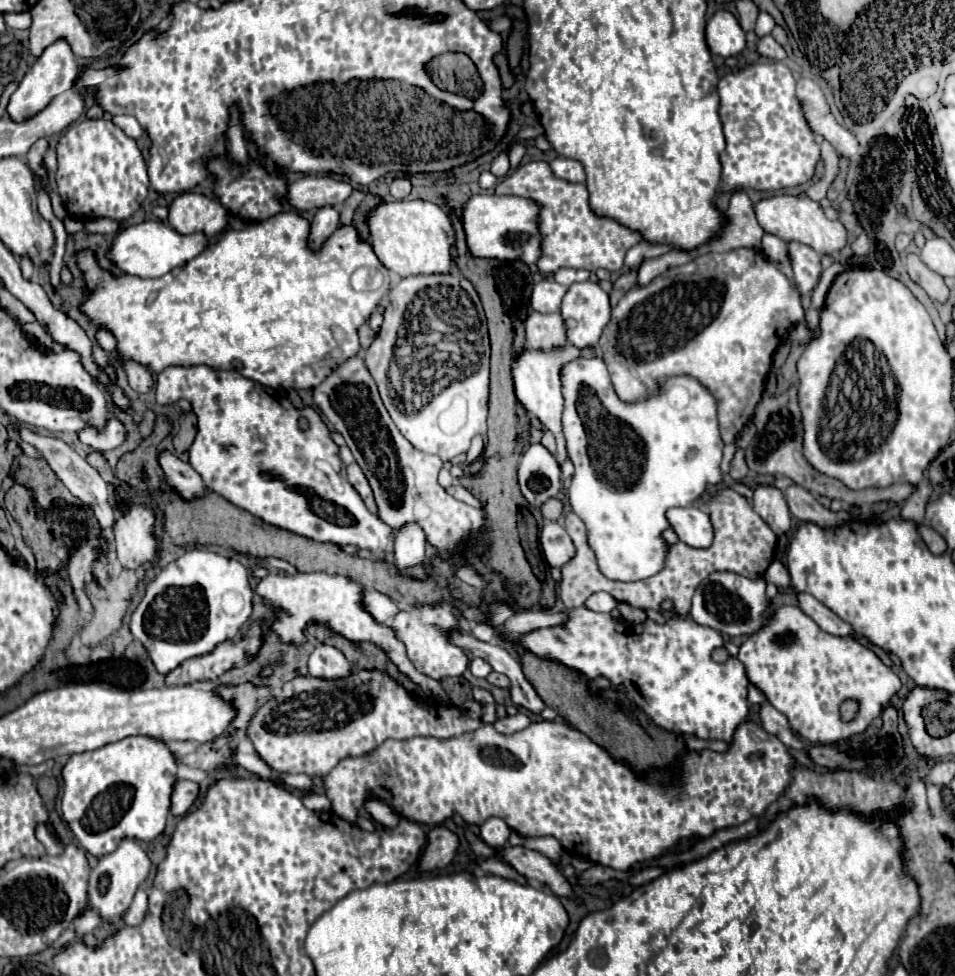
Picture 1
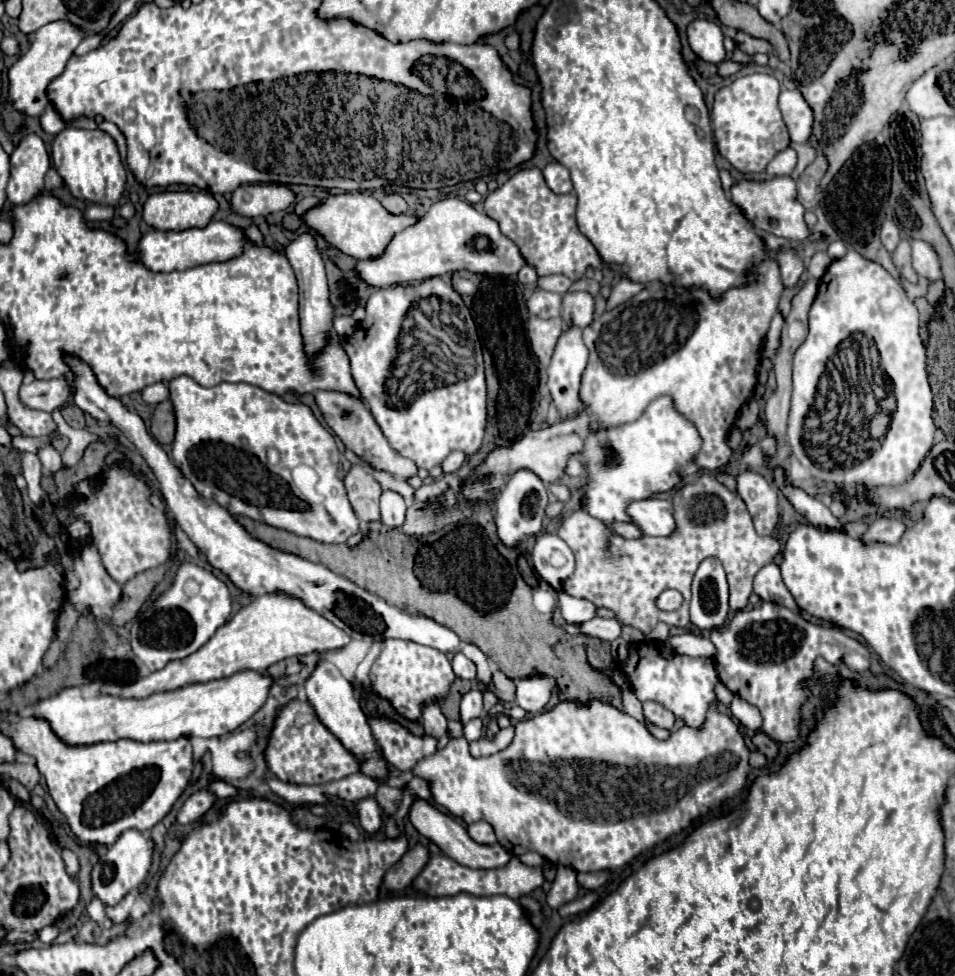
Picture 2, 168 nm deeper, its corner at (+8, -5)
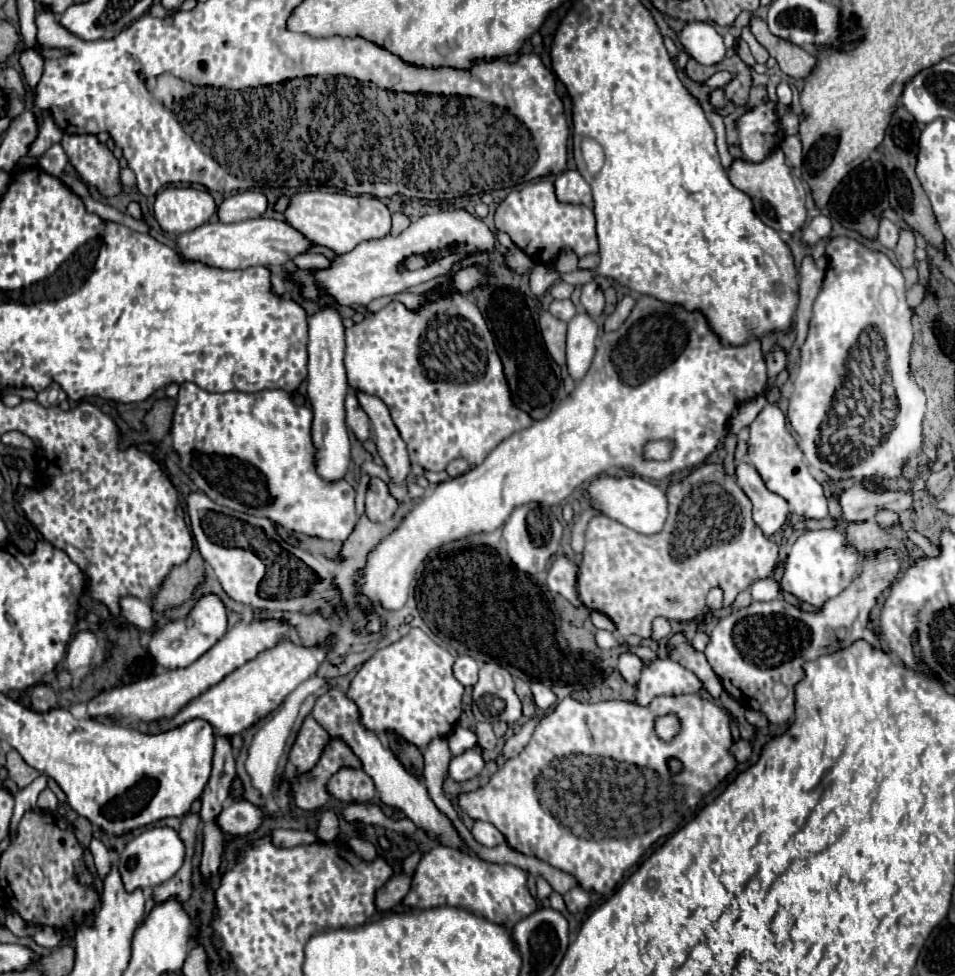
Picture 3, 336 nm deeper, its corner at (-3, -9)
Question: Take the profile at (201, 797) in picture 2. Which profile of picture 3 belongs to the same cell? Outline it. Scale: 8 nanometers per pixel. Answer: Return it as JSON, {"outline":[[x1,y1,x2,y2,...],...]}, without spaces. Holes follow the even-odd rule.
{"outline":[[239,798,239,800,227,802,223,806,223,810,215,818,215,824,225,834,251,834,259,828,261,818,263,818,263,814,257,806]]}

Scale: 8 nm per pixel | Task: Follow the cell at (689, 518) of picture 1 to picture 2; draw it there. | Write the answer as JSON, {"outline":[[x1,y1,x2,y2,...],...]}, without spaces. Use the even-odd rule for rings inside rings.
{"outline":[[662,498,628,504,628,516,632,516,632,524,646,536,670,536,676,528,672,504]]}

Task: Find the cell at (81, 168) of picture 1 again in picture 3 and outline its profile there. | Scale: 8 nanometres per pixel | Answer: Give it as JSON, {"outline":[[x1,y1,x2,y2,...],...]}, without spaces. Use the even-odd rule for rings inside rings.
{"outline":[[65,134,61,140,71,166,87,186,113,198,121,194,121,166,113,152,93,134]]}

